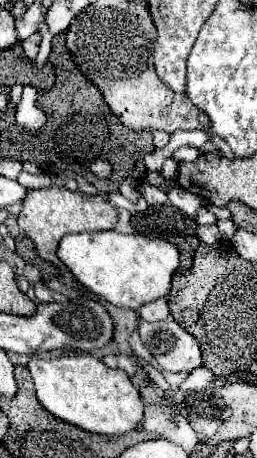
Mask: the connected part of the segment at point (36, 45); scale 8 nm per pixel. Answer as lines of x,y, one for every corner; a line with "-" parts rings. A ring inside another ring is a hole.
36,33
36,35
32,35
32,37
28,37
28,39
24,39
22,41
22,47
24,47
24,55
28,57
28,59
34,59
36,55
38,55
38,49
40,49
40,33

